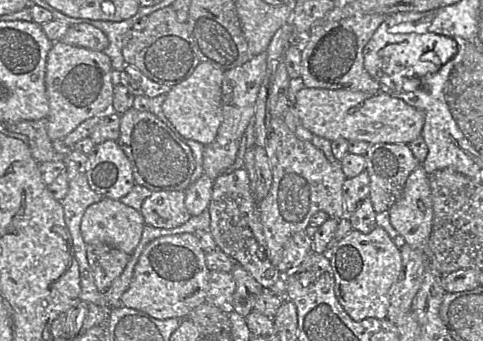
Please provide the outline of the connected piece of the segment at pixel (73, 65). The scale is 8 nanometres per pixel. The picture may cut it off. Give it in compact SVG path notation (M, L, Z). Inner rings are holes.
M53 42L46 60L45 85L49 102L47 133L49 138L62 140L85 120L111 110L114 85L109 56L95 51L64 43Z

